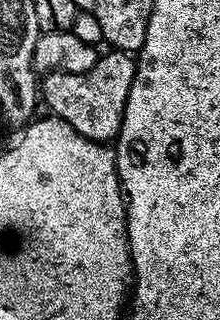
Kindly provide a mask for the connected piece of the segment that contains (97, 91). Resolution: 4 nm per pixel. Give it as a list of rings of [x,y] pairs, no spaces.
[[[107,51],[99,58],[99,62],[84,73],[48,73],[41,81],[41,101],[48,105],[50,112],[60,117],[73,131],[85,135],[90,141],[110,142],[118,138],[119,128],[123,122],[125,103],[129,99],[129,87],[133,87],[136,58],[122,51]]]

